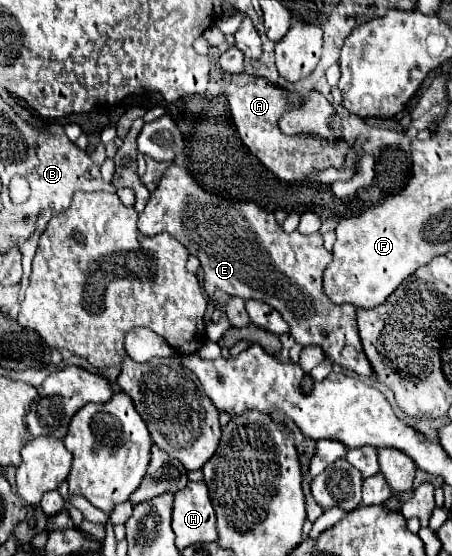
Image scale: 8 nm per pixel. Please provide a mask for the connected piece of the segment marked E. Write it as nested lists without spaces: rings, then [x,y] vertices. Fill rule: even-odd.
[[[173,164],[163,173],[157,189],[151,193],[145,209],[139,213],[139,231],[145,235],[157,235],[165,231],[181,245],[185,245],[185,249],[201,261],[201,285],[217,309],[221,307],[221,303],[217,303],[217,291],[223,291],[229,297],[241,297],[245,301],[263,301],[283,315],[283,319],[291,327],[291,335],[301,347],[317,345],[323,349],[325,357],[331,363],[355,371],[359,377],[373,375],[373,367],[369,365],[369,359],[365,357],[359,341],[355,307],[335,305],[323,291],[323,271],[331,263],[331,253],[323,247],[321,233],[283,233],[281,225],[275,221],[273,211],[263,209],[251,201],[241,201],[239,197],[233,199],[221,197],[219,193],[205,193],[205,189],[201,189],[187,166],[177,164]]]

